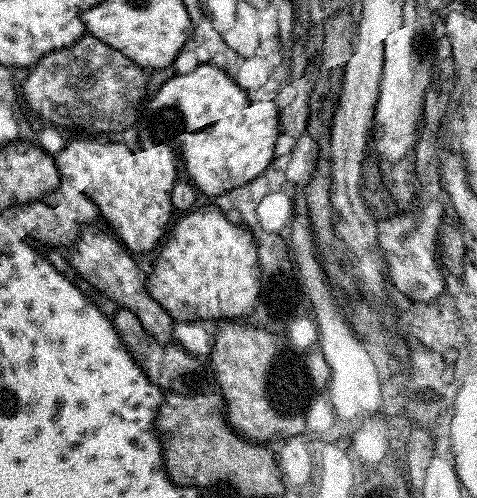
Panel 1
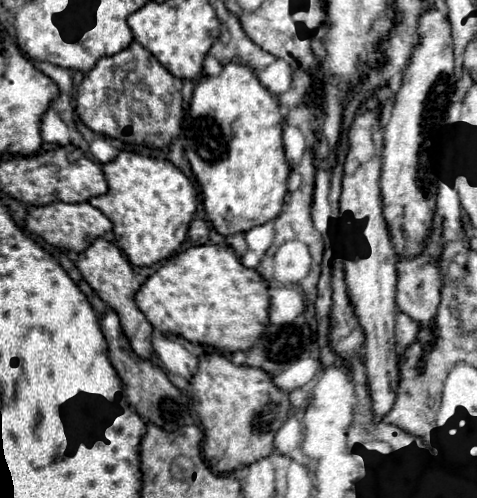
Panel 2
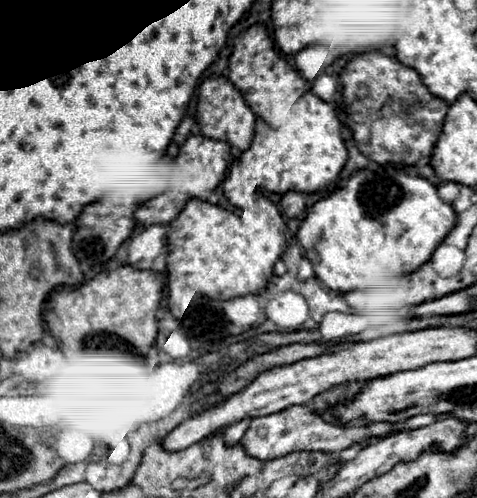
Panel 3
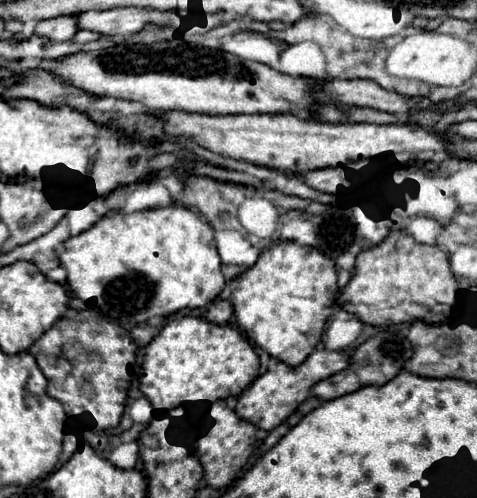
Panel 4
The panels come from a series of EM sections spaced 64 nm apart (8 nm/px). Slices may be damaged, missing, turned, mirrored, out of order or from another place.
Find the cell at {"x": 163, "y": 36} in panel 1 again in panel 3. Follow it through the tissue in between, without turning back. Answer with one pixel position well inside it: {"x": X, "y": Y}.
{"x": 473, "y": 152}

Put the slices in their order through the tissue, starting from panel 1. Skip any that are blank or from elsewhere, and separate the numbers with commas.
1, 3, 2, 4

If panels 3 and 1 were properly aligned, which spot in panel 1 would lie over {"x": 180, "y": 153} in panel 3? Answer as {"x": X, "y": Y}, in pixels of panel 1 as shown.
{"x": 89, "y": 283}

